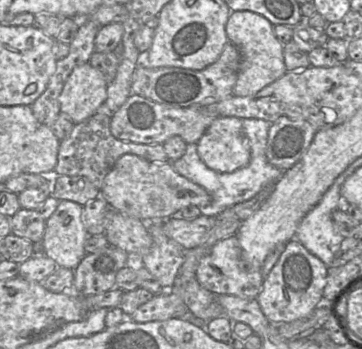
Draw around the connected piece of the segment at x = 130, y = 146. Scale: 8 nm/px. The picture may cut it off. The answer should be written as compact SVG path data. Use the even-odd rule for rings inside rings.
M103 105L92 117L75 124L71 134L59 143L57 164L54 169L56 174L86 177L101 191L106 175L125 154L134 154L156 163L168 161L163 144L139 144L115 138L110 130L112 114Z

